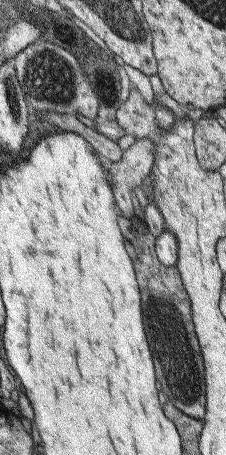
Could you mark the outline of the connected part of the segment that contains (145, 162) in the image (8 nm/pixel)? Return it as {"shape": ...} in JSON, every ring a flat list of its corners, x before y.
{"shape":[[137,138,129,148,122,151,122,157,116,164,113,162,108,163,111,182,114,183,115,187,113,189,113,194,115,194,115,198,117,198,117,200,115,200,115,204,119,206,121,214,123,214,127,219,134,216,133,202,131,202,131,196,129,196,129,193,134,187,139,187,141,185,141,181,149,175,154,157,153,149,154,146,148,138]]}

